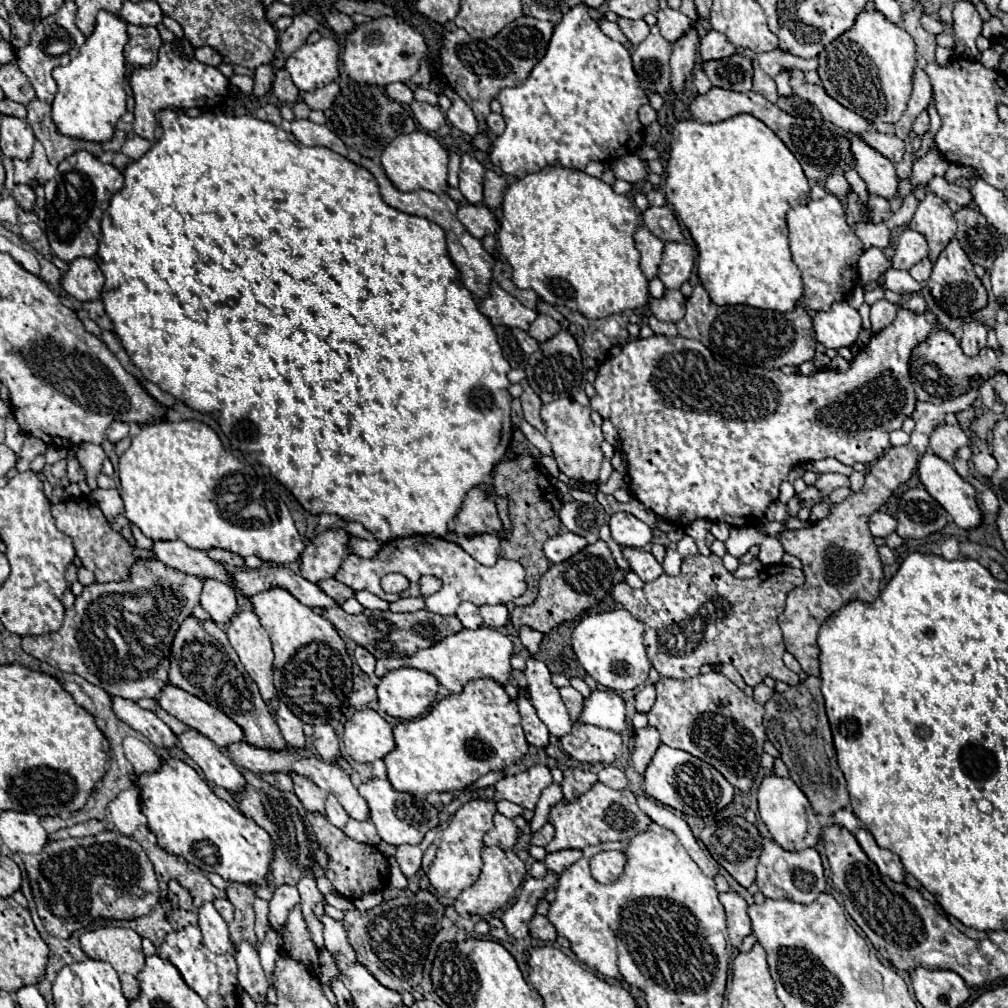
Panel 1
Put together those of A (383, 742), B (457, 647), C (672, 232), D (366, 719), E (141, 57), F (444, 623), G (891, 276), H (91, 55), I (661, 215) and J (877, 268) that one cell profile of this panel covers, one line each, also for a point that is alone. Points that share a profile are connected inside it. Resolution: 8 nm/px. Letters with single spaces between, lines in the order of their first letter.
A D
B
C I
E
F
G
H
J

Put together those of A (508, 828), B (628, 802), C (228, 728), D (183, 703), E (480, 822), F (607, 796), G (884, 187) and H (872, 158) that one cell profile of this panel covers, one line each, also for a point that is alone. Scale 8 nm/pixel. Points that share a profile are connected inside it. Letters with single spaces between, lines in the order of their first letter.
A
B F
C D
E
G H

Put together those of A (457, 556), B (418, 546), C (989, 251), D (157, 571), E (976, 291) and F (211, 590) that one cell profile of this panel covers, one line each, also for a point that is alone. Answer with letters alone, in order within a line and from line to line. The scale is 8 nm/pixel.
A B
C
D
E
F

